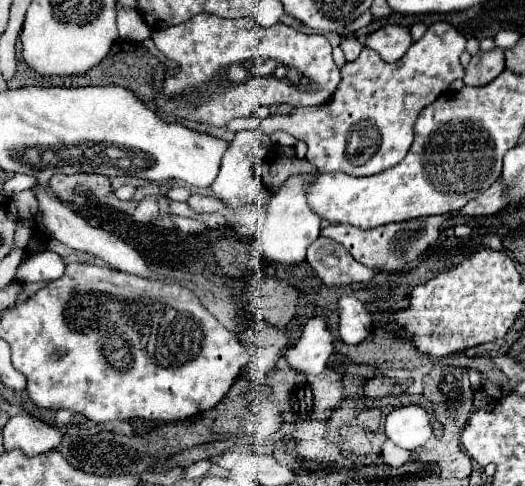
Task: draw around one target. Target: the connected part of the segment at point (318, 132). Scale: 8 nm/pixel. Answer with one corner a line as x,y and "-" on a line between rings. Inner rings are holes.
439,22
427,28
425,36
417,40
407,52
405,58
389,64
385,62
375,50
363,48
361,56
353,62
347,62
341,68
341,82
335,88
333,96
329,102
321,106
295,106
291,114
281,116
269,116
265,120
257,116
247,116
247,118
235,118
227,124
231,132
239,130
261,130
261,134
271,134
275,130
289,132
297,140
303,140
307,144
307,160
317,166
319,172
345,172
349,176
373,176
381,174
381,170
389,170
397,166
409,152
411,142
413,142
413,126
419,116
419,112
435,102
441,94
445,94
451,86
451,82
465,78
465,68
461,66
459,58
465,52
467,40
447,22

